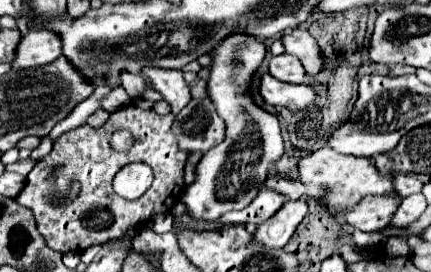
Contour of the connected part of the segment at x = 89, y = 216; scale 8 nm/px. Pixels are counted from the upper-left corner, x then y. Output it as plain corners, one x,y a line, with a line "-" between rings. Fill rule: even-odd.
134,104
124,106
110,114
104,126
92,128
88,124
62,134
53,144
52,152
44,156
26,178
22,192
16,196
16,202
30,208
36,216
40,234
46,238
46,244
60,252
82,252
90,246
104,244
114,238
122,238
132,226
148,224
154,214
166,214
180,200
184,192
184,166
188,152
176,146
172,138
174,116
160,116
154,110
142,110
-
118,128
128,128
136,144
128,152
116,152
110,148
110,136
-
130,162
144,162
154,170
154,182
138,200
120,198
112,190
112,178
116,172
-
78,180
82,184
80,196
70,204
52,204
48,202
54,194
64,194
70,184

